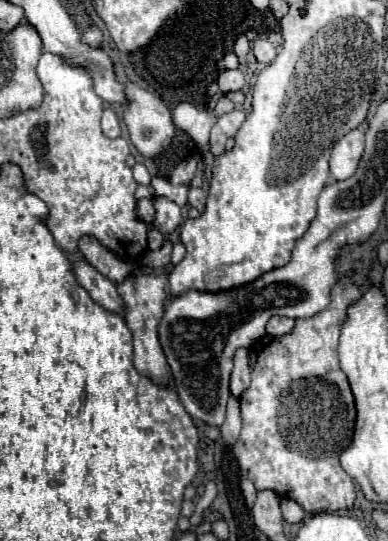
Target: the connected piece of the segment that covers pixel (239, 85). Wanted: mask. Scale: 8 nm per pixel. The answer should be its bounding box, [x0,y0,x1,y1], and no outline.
[218,70,244,94]

